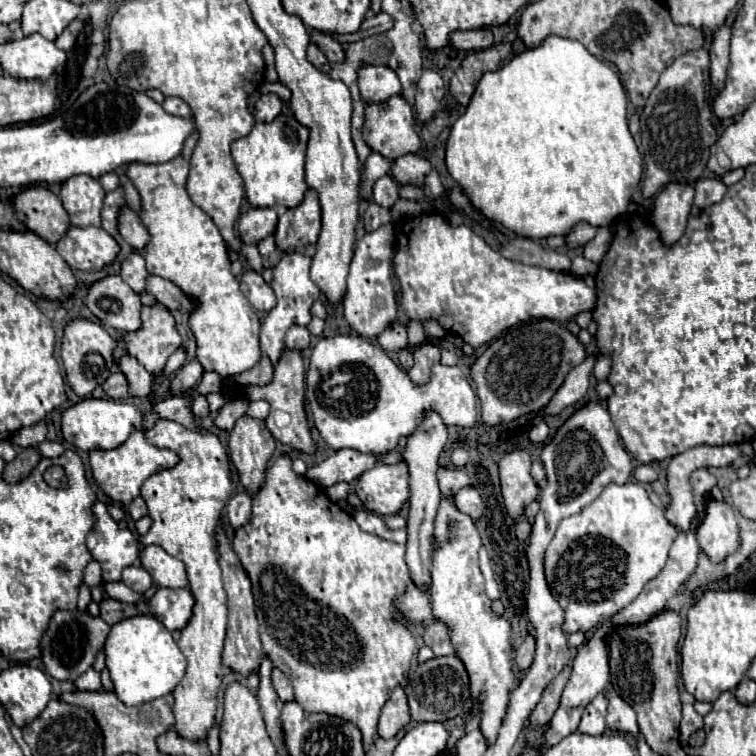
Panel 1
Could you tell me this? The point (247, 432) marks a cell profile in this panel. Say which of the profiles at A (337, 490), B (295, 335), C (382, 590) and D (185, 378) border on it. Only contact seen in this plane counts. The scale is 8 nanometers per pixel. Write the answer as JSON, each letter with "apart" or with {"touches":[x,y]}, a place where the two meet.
{"A":"apart","B":"apart","C":{"touches":[263,478]},"D":"apart"}

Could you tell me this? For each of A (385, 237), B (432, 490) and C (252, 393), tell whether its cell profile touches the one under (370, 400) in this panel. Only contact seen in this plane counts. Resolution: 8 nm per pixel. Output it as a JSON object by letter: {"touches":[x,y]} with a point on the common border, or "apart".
{"A":{"touches":[365,337]},"B":{"touches":[423,418]},"C":{"touches":[304,400]}}

